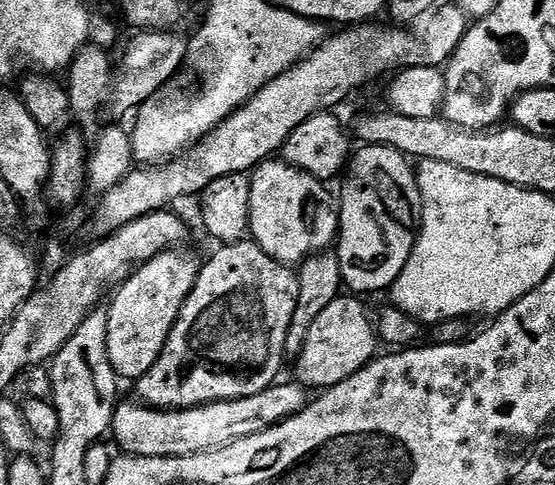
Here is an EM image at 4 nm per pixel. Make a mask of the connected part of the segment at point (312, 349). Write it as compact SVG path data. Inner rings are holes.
M341 297L330 301L326 309L314 320L314 325L306 333L304 346L299 348L296 359L296 375L305 388L327 389L346 381L354 373L368 366L377 358L378 327L368 316L361 300L356 297ZM360 302L360 303L359 303Z

